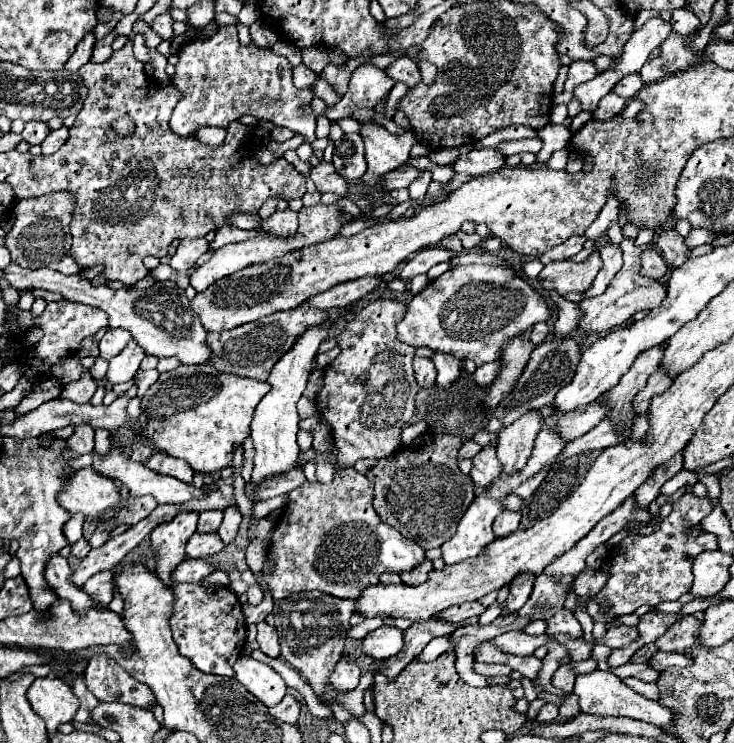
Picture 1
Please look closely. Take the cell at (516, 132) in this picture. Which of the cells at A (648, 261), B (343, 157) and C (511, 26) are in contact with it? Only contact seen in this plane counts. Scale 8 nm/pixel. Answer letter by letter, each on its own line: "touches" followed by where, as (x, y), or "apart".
A: apart
B: apart
C: touches (505, 127)

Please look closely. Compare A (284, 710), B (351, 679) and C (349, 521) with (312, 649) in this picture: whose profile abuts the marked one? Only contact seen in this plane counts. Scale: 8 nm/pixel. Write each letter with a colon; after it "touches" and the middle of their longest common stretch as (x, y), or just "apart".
A: apart
B: touches (331, 674)
C: touches (315, 590)

